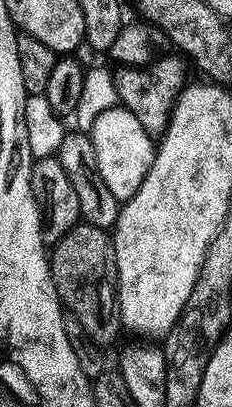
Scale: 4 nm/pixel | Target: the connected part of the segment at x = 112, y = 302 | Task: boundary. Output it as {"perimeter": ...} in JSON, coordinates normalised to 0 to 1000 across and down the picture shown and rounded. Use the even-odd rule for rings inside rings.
{"perimeter":[[[315,553],[224,604],[207,629],[224,695],[267,740],[272,762],[336,786],[409,848],[457,853],[470,838],[500,835],[534,801],[509,776],[509,658],[478,575],[409,553]]]}

